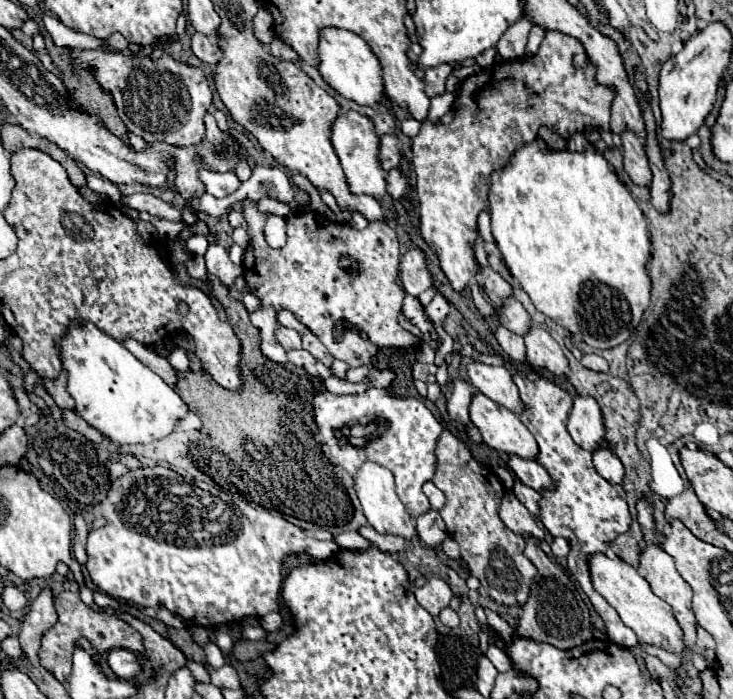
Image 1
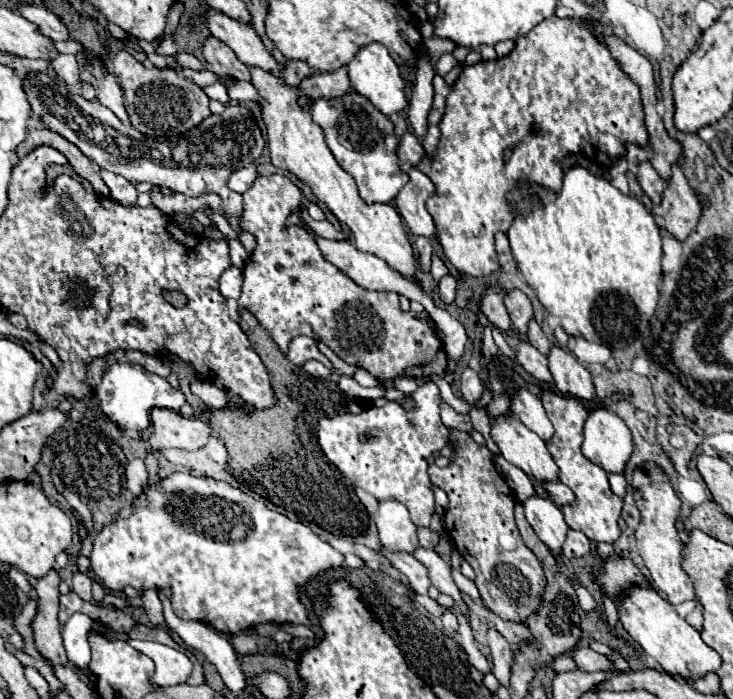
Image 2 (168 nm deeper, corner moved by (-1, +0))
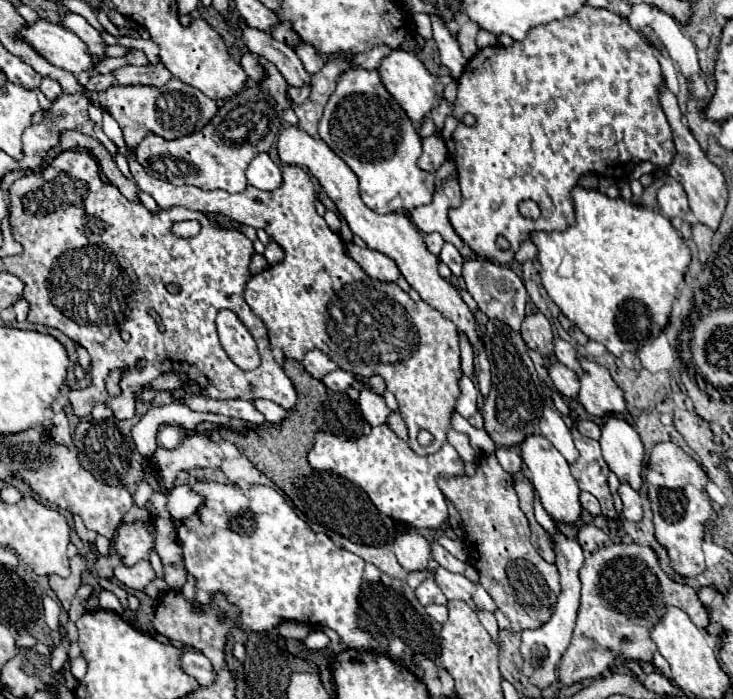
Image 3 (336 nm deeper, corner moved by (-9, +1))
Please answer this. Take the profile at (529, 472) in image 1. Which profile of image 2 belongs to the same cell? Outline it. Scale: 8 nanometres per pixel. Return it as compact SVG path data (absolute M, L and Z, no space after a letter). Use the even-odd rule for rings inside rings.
M544 481L542 487L548 491L550 499L560 507L560 505L566 505L566 503L572 503L574 501L574 493L560 481Z

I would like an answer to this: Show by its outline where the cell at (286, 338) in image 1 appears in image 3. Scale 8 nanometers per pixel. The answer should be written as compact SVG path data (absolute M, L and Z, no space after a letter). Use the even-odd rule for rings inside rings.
M320 350L308 352L308 354L304 356L302 364L304 364L304 368L308 370L308 374L310 374L312 378L316 378L316 380L322 380L328 372L338 370L338 366L336 366L328 356L324 356L324 352L320 352Z

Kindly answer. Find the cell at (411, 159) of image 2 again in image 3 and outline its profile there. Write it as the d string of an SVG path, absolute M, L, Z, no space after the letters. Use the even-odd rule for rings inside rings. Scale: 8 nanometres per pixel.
M430 136L430 138L422 140L422 146L424 146L424 152L422 152L420 160L418 160L420 168L424 168L428 172L436 172L448 160L446 144L440 138Z

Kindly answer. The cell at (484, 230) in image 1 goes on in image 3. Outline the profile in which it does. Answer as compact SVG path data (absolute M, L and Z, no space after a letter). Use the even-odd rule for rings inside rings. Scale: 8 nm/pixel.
M524 242L520 246L520 250L516 252L516 260L518 262L526 262L526 260L536 260L538 258L538 248L532 242Z

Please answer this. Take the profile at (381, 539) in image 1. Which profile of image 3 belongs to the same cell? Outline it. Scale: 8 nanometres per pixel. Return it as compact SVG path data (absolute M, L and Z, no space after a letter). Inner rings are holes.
M478 612L480 614L480 622L482 626L488 630L488 634L492 636L494 644L500 648L500 636L498 636L498 624L496 624L496 618L492 612Z

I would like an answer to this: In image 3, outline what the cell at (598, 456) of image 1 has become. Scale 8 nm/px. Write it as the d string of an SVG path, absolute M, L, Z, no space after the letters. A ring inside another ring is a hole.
M620 484L618 494L622 498L622 518L626 518L630 522L640 522L644 516L640 494L636 490L632 490L630 484Z

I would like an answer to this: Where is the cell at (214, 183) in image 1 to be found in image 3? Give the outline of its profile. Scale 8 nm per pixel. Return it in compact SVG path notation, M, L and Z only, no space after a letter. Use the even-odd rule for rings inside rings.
M264 152L252 160L246 172L248 184L258 190L276 190L282 184L282 170L272 162L272 158Z

